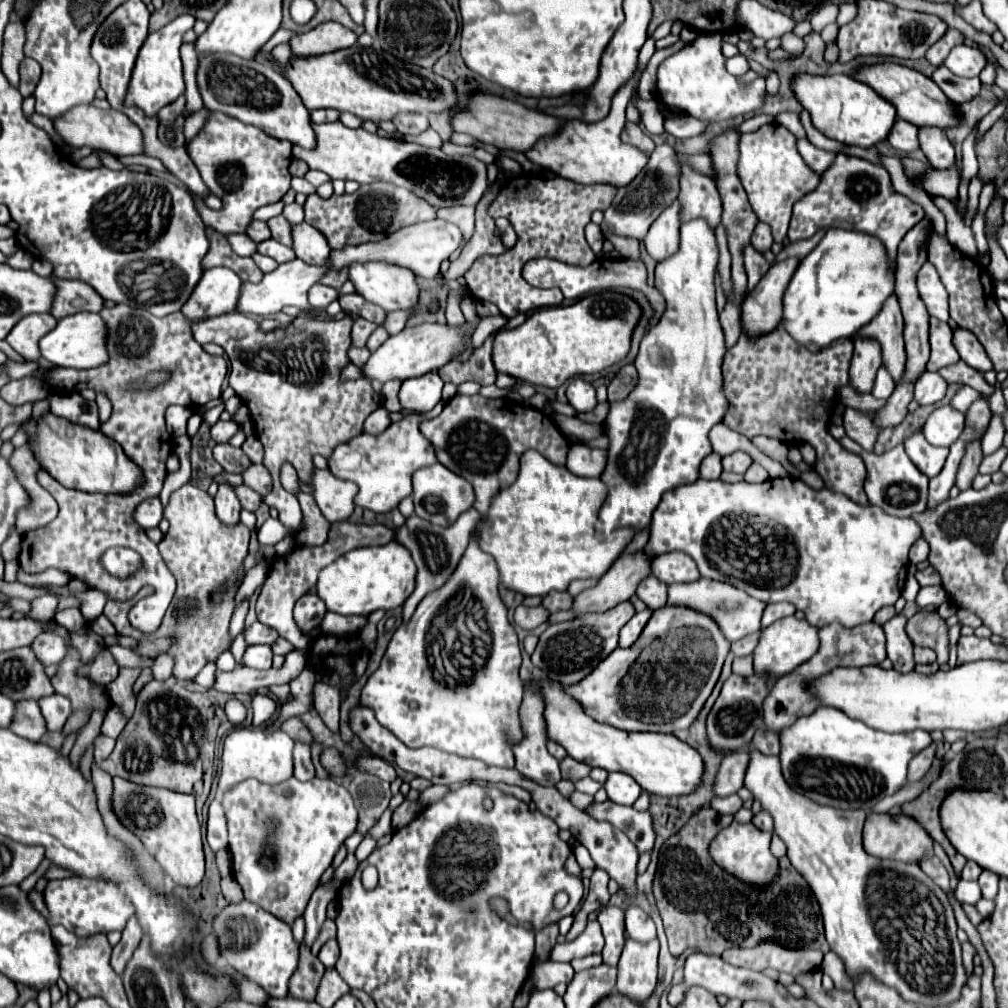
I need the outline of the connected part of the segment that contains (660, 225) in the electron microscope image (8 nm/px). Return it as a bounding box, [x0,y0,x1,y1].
[644,203,680,263]

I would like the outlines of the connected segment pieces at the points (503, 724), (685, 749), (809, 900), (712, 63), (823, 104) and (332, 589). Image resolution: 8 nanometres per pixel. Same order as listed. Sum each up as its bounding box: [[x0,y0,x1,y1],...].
[[362,533,522,767],[524,679,702,795],[652,807,830,955],[656,33,766,121],[790,73,896,147],[318,541,416,615]]

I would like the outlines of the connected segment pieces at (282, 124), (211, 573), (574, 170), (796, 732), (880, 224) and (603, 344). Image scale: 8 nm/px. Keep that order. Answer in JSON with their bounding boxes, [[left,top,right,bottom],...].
[[198,53,316,149],[148,483,250,679],[526,77,648,187],[780,707,932,809],[788,153,924,261],[492,291,640,387]]

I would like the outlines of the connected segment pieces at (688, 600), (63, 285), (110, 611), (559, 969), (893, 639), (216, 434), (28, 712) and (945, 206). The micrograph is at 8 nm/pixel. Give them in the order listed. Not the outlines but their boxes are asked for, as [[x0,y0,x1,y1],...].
[[668,579,766,641],[52,279,104,319],[104,587,148,641],[532,961,574,989],[884,613,914,673],[212,421,240,443],[8,701,46,741],[934,199,978,257]]

